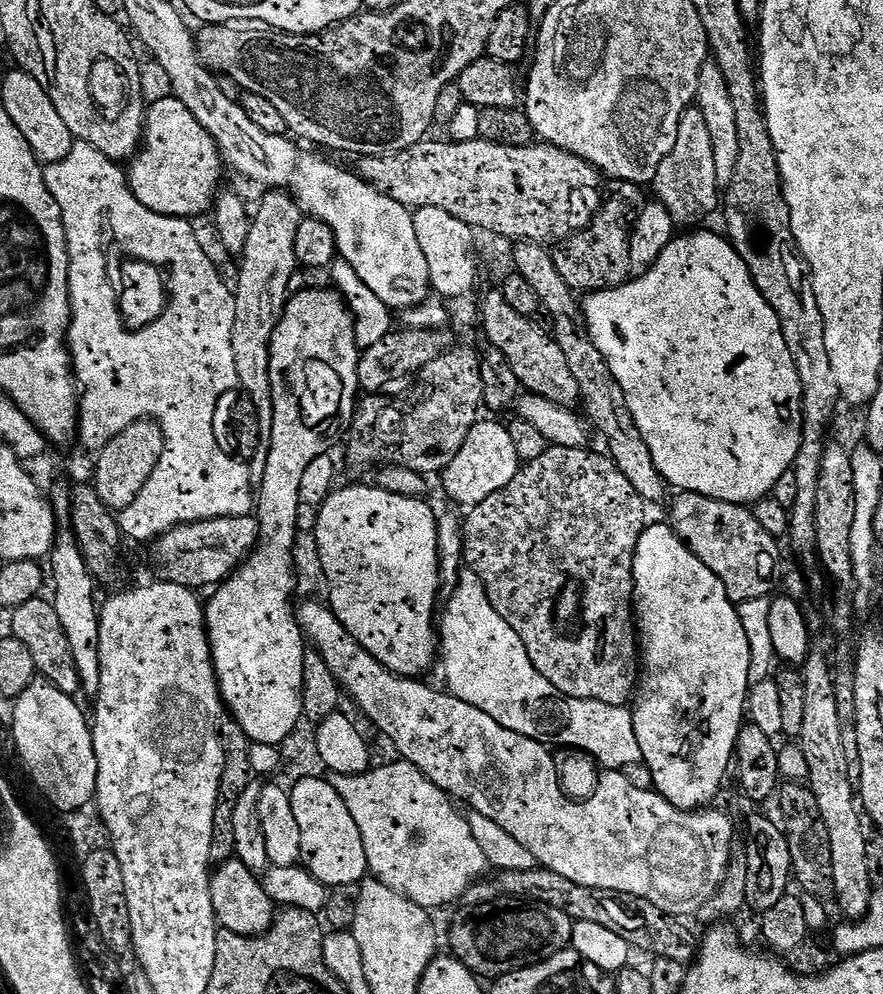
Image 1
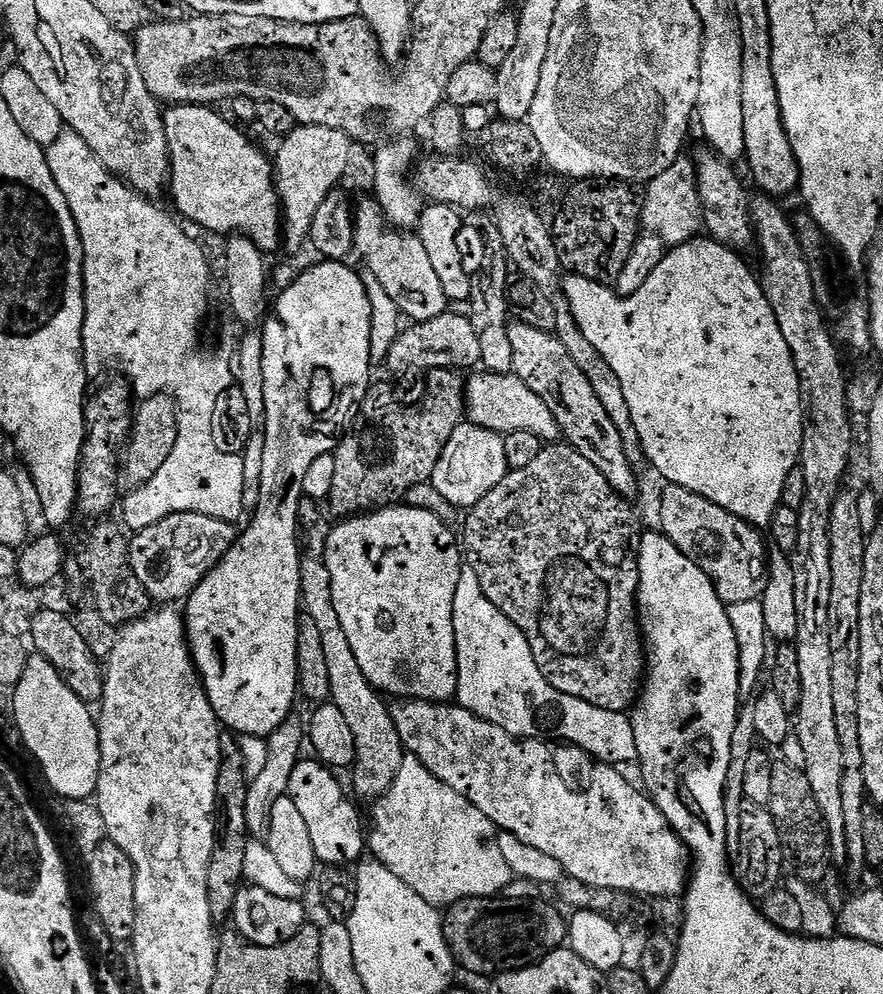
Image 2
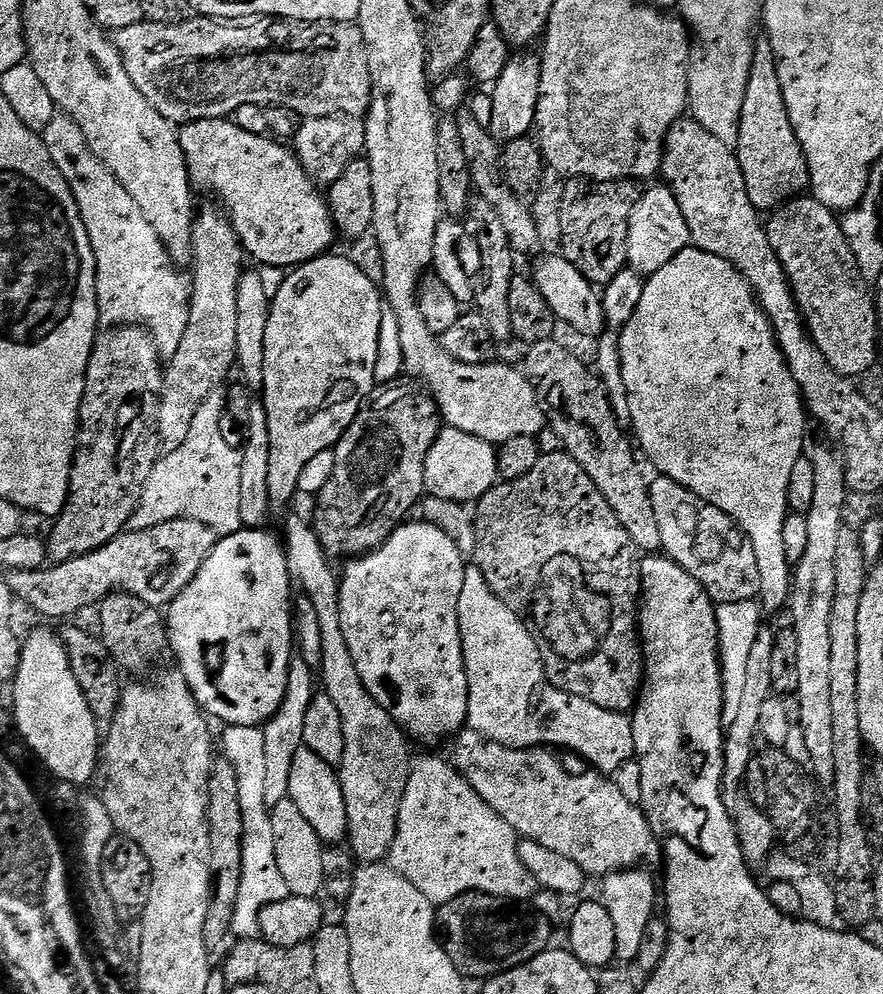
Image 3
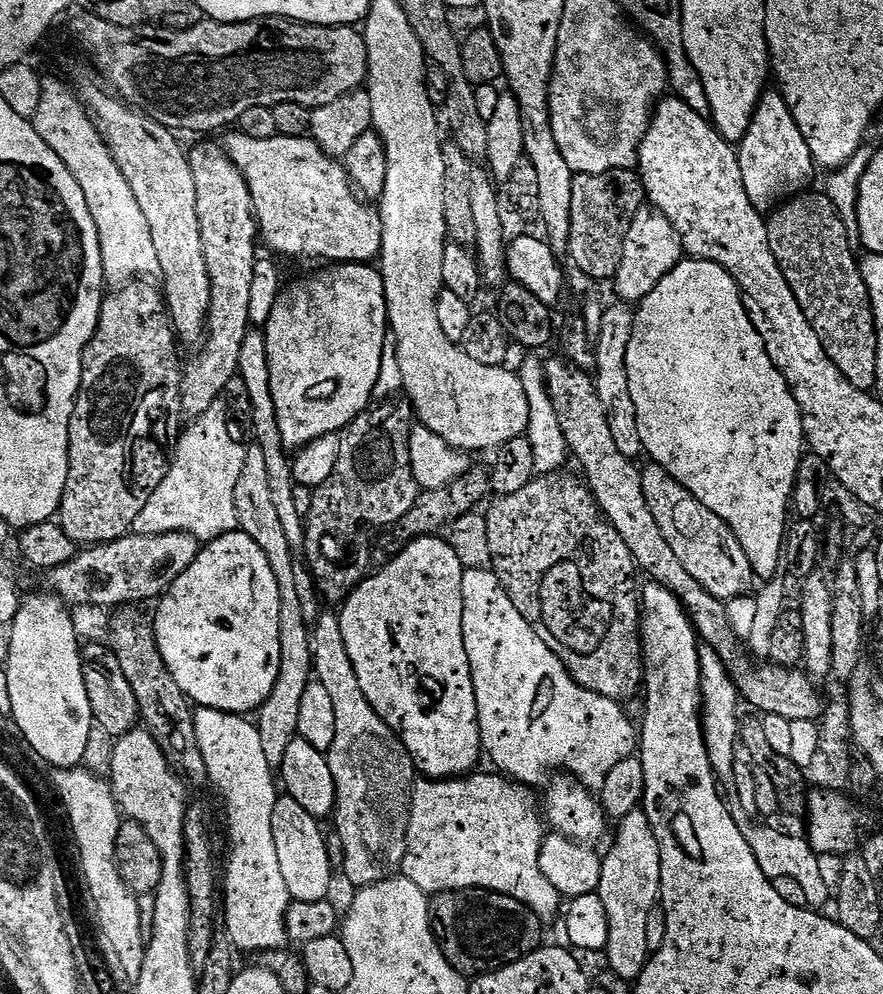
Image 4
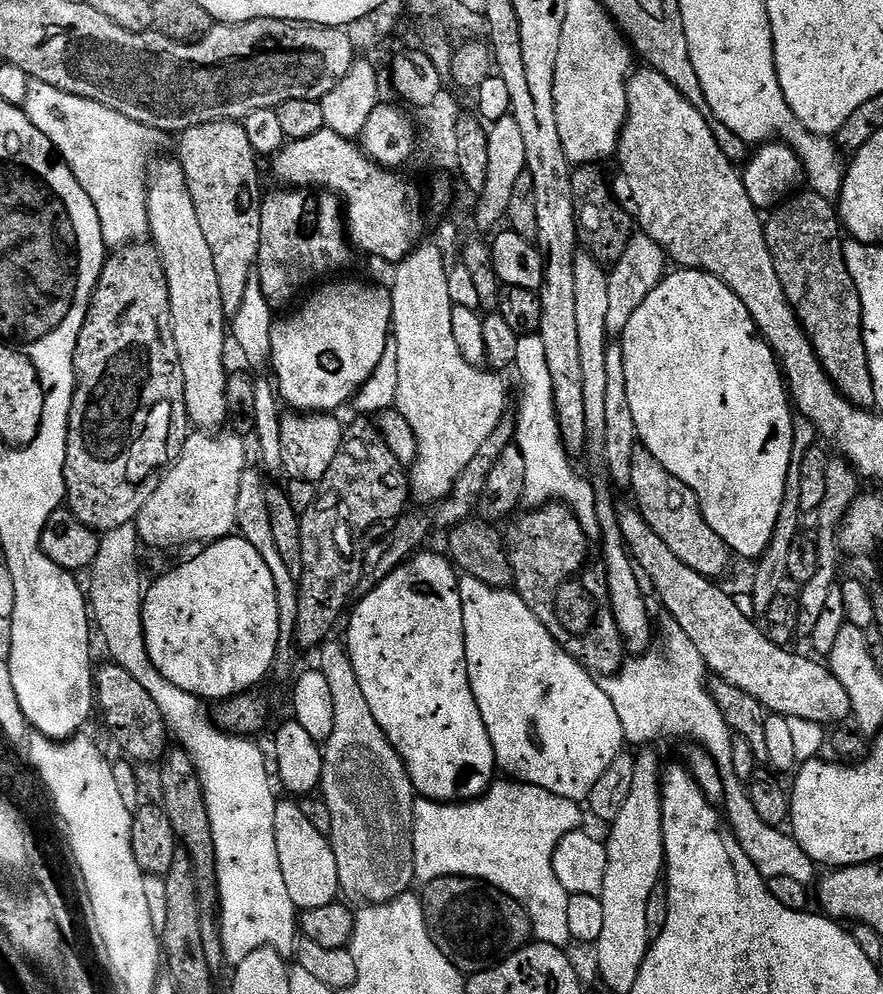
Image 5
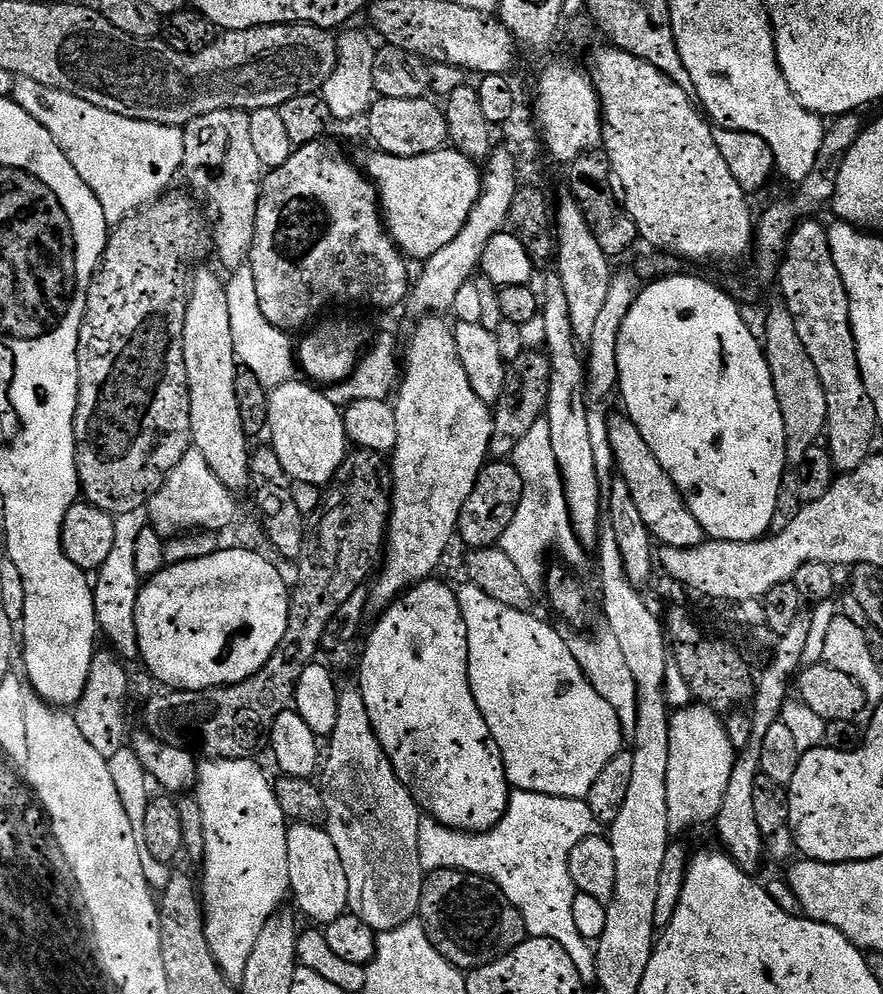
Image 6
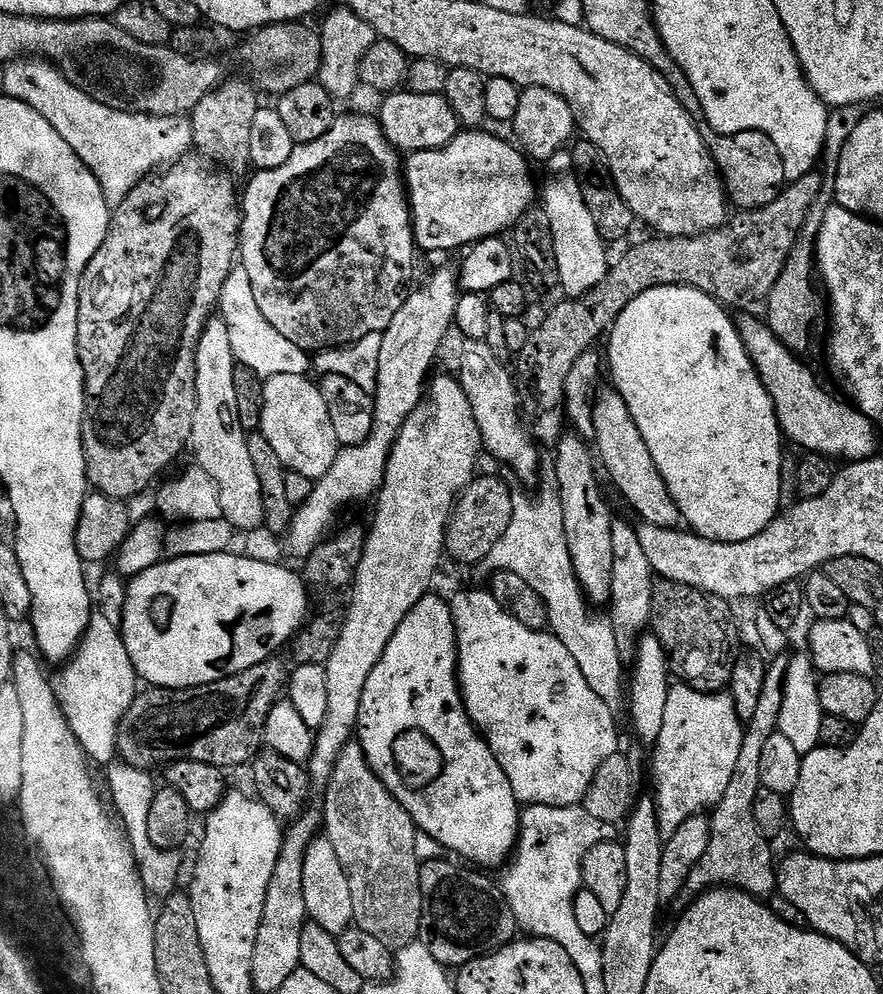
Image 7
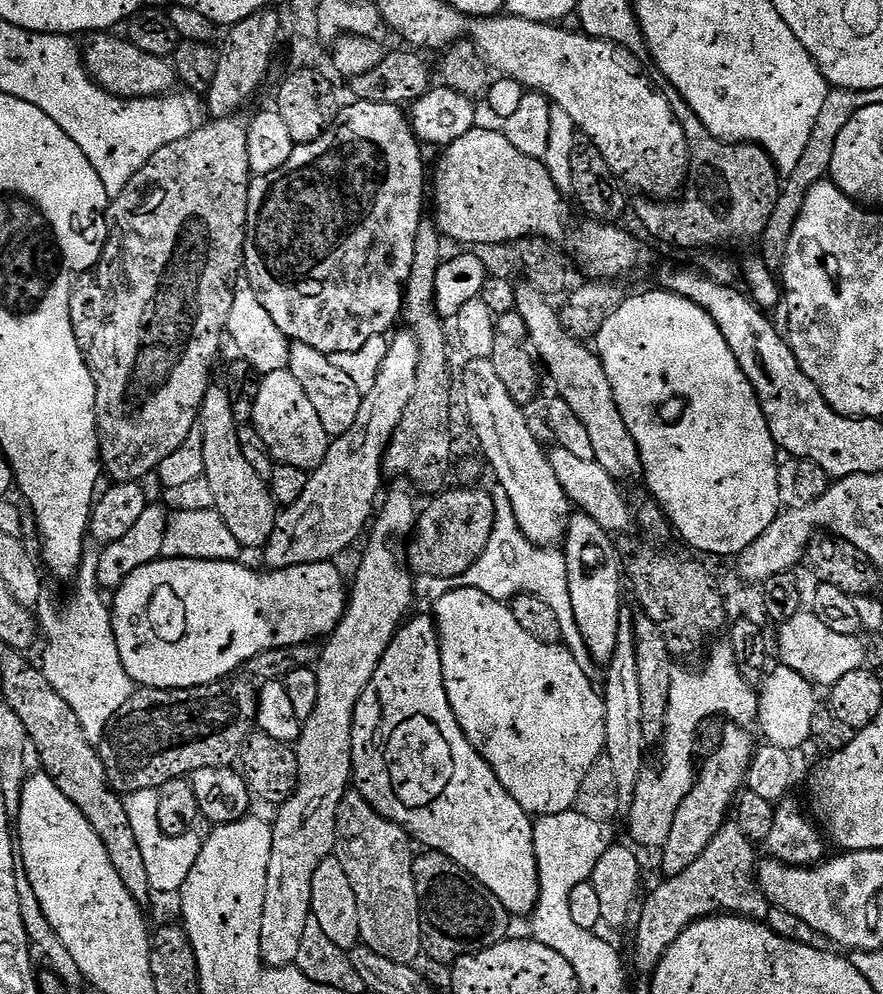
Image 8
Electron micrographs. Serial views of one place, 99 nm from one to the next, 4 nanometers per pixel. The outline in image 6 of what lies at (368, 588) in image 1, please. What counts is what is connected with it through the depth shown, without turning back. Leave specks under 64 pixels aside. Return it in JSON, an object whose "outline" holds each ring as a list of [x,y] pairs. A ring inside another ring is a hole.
{"outline":[[[437,578],[421,580],[413,584],[402,596],[397,596],[387,608],[379,613],[380,621],[372,628],[368,641],[364,644],[364,653],[360,656],[360,681],[358,687],[362,694],[362,702],[366,702],[366,714],[370,714],[370,722],[382,750],[390,758],[398,778],[410,790],[417,804],[431,819],[437,820],[448,828],[456,828],[460,832],[486,832],[495,828],[496,823],[508,809],[510,785],[506,778],[506,770],[502,762],[502,754],[498,750],[498,742],[490,734],[490,726],[486,726],[486,718],[482,718],[482,710],[478,710],[478,702],[474,702],[474,694],[468,681],[468,635],[466,622],[462,618],[462,610],[456,601],[456,592],[448,584]]]}

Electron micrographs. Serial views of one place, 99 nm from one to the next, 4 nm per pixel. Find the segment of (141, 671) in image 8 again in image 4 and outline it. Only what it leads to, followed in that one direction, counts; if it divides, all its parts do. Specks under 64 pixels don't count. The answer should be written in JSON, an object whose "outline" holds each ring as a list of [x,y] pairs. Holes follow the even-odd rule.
{"outline":[[[239,530],[209,540],[190,562],[190,570],[168,587],[155,605],[158,650],[178,686],[193,705],[237,714],[255,713],[270,698],[278,680],[278,584],[258,542]]]}

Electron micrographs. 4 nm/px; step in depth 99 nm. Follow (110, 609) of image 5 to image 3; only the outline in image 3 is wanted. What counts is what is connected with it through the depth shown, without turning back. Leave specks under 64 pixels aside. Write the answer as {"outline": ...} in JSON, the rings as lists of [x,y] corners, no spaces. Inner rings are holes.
{"outline":[[[228,726],[223,729],[224,733],[219,733],[218,748],[222,751],[223,759],[234,766],[234,774],[238,774],[238,798],[242,802],[242,822],[244,823],[244,837],[242,838],[242,874],[240,875],[238,886],[238,902],[234,906],[234,918],[232,919],[233,937],[241,940],[253,939],[260,930],[260,912],[270,906],[270,902],[282,902],[289,896],[286,880],[282,877],[282,870],[278,870],[278,858],[274,850],[274,826],[272,825],[272,813],[266,807],[266,798],[262,798],[265,784],[266,757],[264,740],[260,728],[250,726]]]}

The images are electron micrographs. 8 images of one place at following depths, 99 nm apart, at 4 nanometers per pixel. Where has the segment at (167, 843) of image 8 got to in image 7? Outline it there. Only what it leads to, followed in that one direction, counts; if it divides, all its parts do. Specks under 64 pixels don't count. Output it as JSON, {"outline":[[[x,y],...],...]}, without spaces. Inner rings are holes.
{"outline":[[[116,760],[107,765],[105,772],[110,788],[108,796],[113,811],[119,818],[132,847],[132,852],[135,854],[136,866],[143,880],[144,888],[154,898],[156,896],[160,896],[159,898],[171,896],[179,887],[180,854],[174,850],[163,850],[154,846],[150,842],[149,834],[150,809],[158,786],[157,781],[154,782],[151,777],[153,775],[147,769],[132,767],[121,760]]]}

